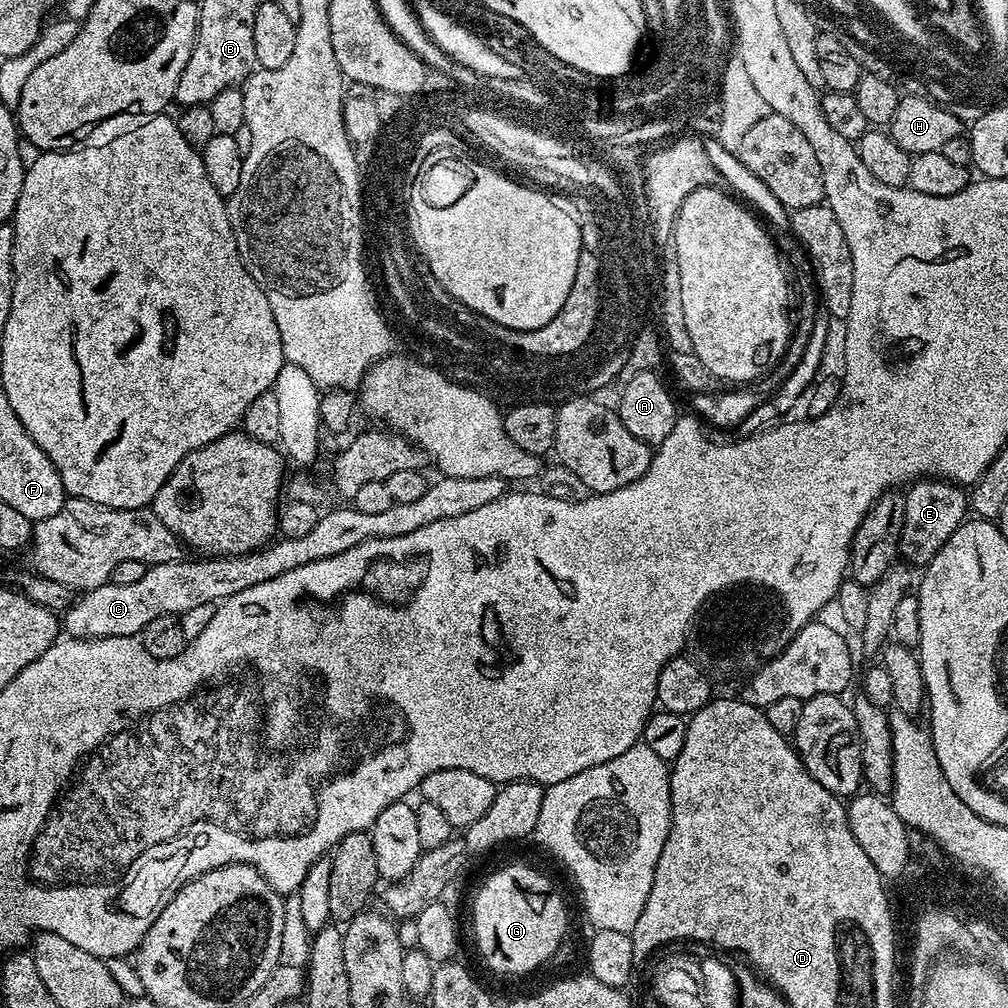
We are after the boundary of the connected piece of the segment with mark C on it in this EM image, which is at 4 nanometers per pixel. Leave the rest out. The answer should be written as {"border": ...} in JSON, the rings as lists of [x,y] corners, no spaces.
{"border":[[[440,476],[429,483],[426,494],[415,502],[393,504],[390,510],[379,514],[362,514],[362,510],[351,506],[340,506],[333,512],[325,511],[318,526],[313,526],[302,538],[280,538],[257,552],[247,552],[241,556],[212,556],[187,560],[181,558],[165,564],[145,567],[138,582],[125,584],[107,583],[97,588],[89,588],[62,613],[62,628],[69,637],[78,640],[97,640],[111,636],[139,637],[146,622],[162,616],[179,617],[181,613],[203,603],[217,603],[246,590],[258,586],[258,582],[270,582],[286,570],[306,566],[306,562],[337,556],[367,540],[394,538],[422,530],[430,522],[442,522],[442,518],[458,518],[458,514],[470,514],[489,502],[502,498],[506,482],[497,476],[490,478],[450,478]]]}

